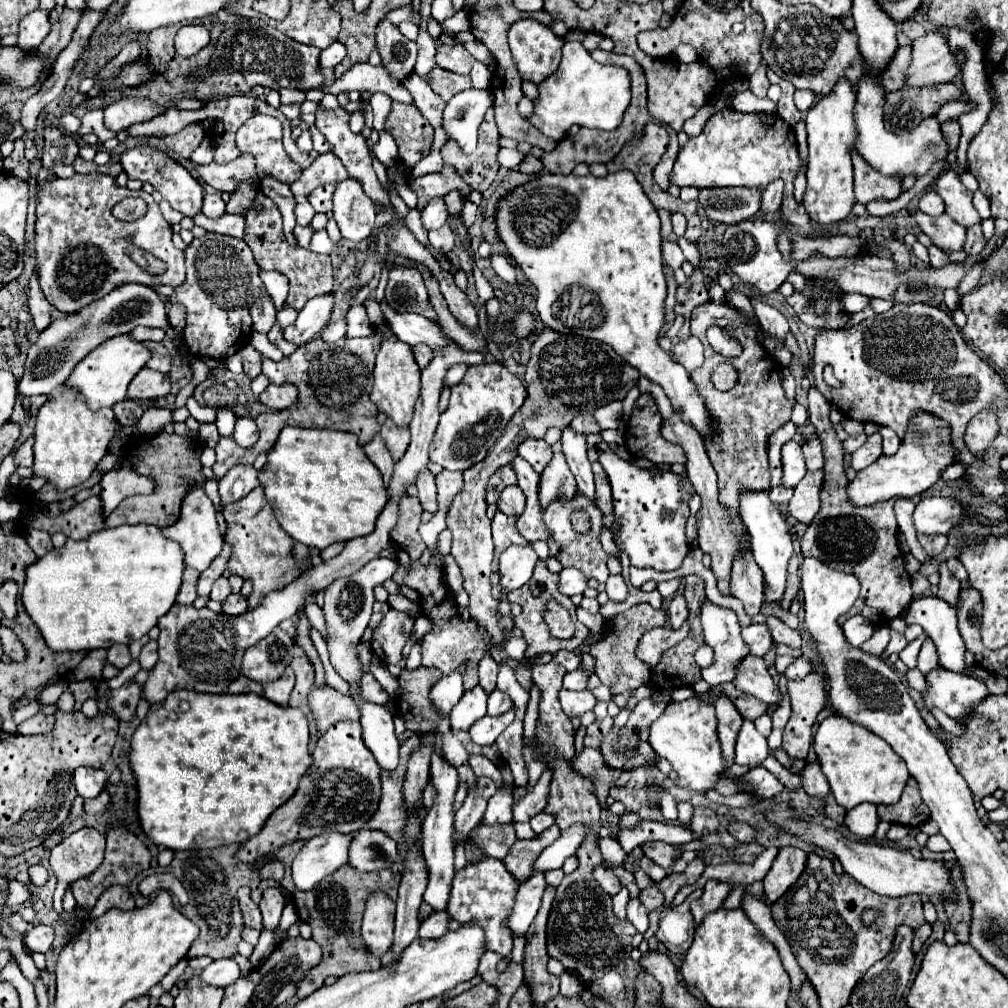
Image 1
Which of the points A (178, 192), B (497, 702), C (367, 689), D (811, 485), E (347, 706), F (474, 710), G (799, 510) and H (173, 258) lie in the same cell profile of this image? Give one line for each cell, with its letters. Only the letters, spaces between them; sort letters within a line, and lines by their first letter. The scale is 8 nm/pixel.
A
B
C
D G
E
F
H

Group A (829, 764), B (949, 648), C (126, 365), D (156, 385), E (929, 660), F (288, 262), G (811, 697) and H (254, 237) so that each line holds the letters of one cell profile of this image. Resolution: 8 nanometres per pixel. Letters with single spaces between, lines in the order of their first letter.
A
B
C
D
E
F H
G

